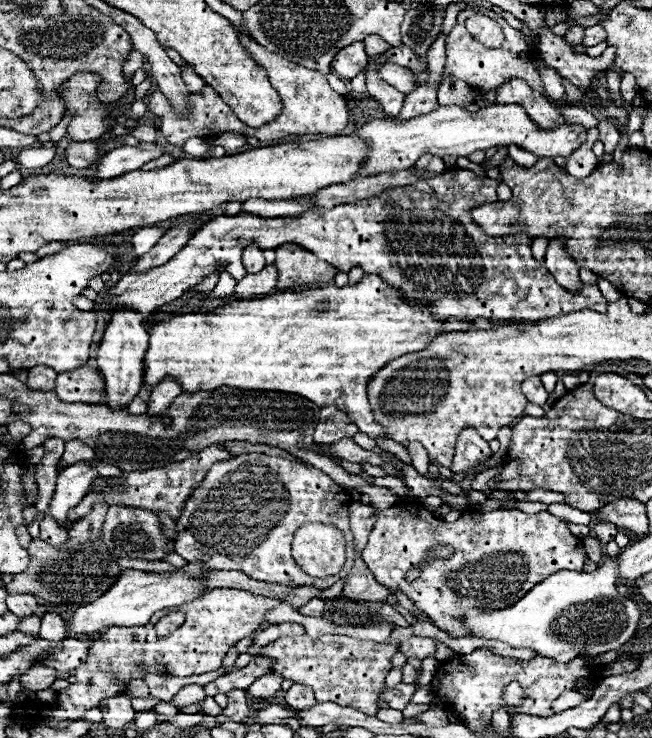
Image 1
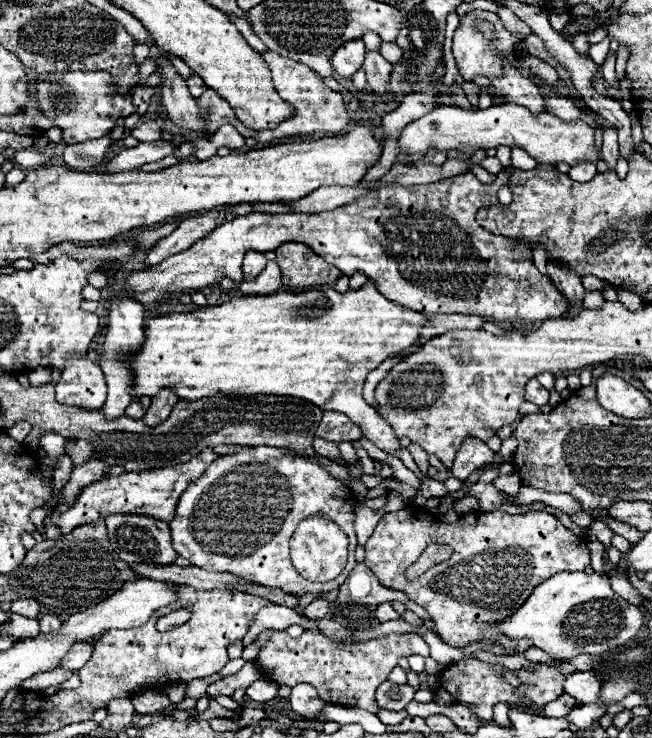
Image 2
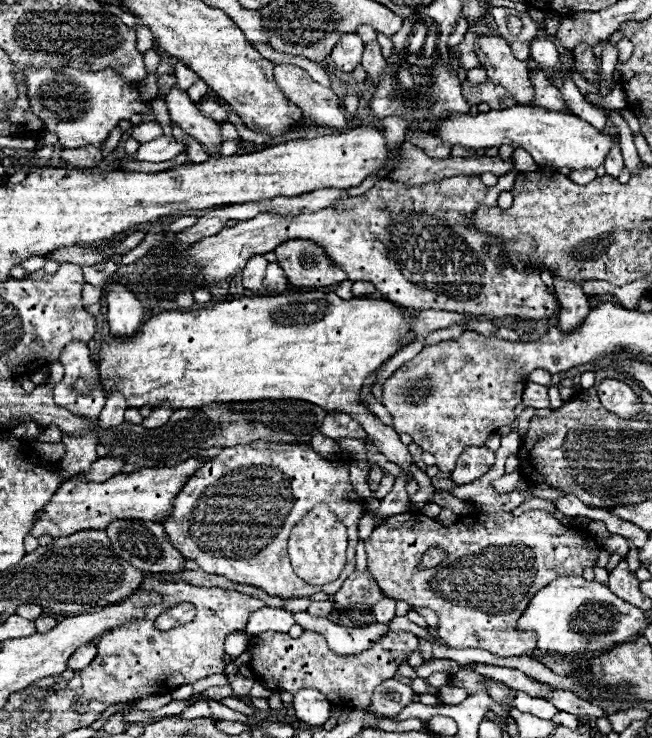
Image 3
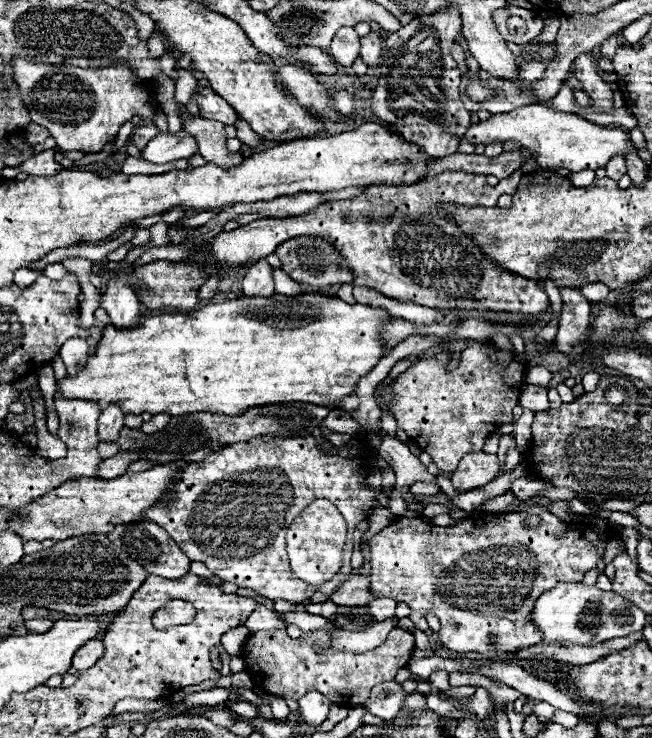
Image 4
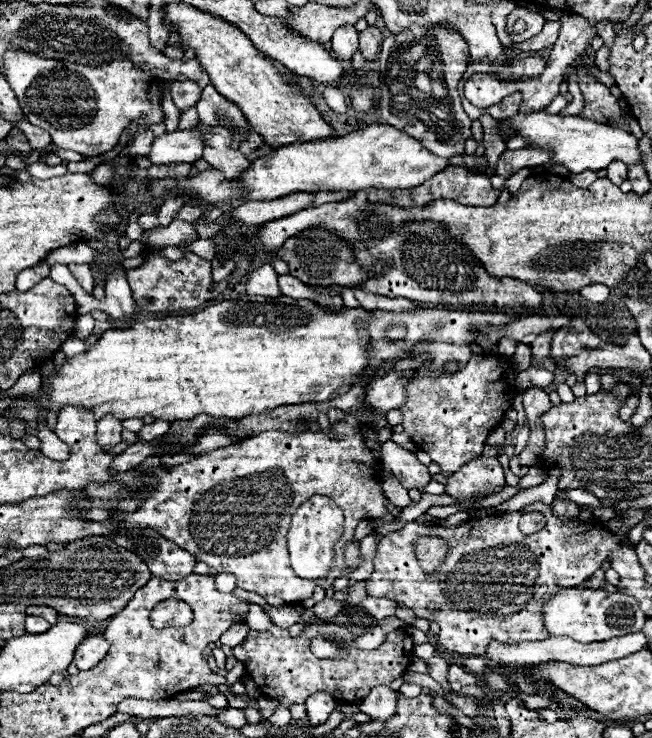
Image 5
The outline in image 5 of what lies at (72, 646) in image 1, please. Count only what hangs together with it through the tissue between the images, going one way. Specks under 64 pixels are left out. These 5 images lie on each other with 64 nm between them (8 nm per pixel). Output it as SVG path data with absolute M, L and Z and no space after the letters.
M90 634L76 648L74 664L78 666L78 670L94 668L104 658L108 648L110 648L110 642L104 640L104 634Z

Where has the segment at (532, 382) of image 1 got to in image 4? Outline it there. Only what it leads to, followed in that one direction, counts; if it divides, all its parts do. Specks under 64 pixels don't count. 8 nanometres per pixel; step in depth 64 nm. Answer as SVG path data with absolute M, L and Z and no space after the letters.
M524 386L522 394L520 394L520 406L526 408L526 410L532 410L534 414L542 412L542 410L548 410L550 402L548 402L546 388L542 388L542 386Z

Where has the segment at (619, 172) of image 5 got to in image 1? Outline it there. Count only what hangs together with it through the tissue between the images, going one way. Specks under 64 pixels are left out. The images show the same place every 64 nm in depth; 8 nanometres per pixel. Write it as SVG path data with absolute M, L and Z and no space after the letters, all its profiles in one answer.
M600 120L598 130L600 130L600 140L604 142L604 152L612 156L616 150L616 144L620 140L620 130L616 128L616 124L612 124L608 120Z

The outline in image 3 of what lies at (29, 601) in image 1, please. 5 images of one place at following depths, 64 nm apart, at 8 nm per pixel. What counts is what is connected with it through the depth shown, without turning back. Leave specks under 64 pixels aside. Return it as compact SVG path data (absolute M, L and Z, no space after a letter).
M24 604L18 608L18 616L26 618L26 620L36 620L42 616L42 606L38 604Z

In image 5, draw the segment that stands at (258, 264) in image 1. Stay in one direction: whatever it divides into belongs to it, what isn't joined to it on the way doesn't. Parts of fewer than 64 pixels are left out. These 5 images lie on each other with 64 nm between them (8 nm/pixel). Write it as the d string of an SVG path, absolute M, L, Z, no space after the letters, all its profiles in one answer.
M270 264L260 266L254 270L246 282L246 294L250 296L266 296L266 298L278 298L280 286L278 286L278 274Z

